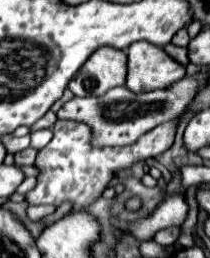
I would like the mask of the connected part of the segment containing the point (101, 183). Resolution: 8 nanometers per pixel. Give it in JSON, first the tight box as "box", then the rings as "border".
{"box":[25,117,181,211],"border":[[[177,117],[177,121],[169,121],[165,125],[159,125],[157,129],[151,129],[149,133],[145,133],[145,137],[139,137],[133,145],[95,147],[93,133],[85,123],[57,119],[57,123],[53,125],[53,139],[37,153],[35,159],[35,167],[39,171],[37,185],[25,195],[25,201],[29,205],[55,205],[55,207],[61,207],[65,201],[69,201],[73,205],[73,211],[91,207],[109,187],[117,171],[129,169],[139,161],[149,161],[165,153],[175,141],[179,121],[181,117]]]}

